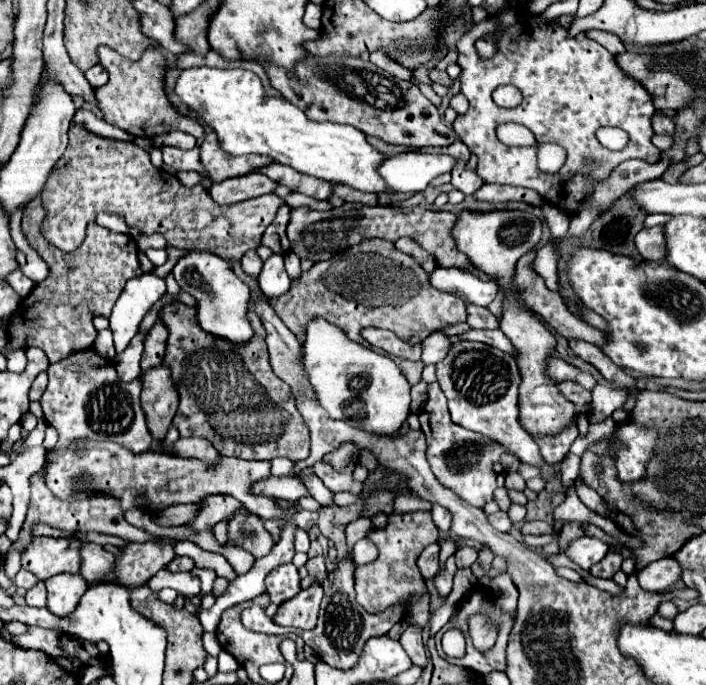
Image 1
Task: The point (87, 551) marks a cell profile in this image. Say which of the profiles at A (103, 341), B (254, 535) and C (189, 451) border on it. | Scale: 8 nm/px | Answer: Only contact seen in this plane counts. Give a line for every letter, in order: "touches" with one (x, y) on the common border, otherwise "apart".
A: apart
B: apart
C: apart

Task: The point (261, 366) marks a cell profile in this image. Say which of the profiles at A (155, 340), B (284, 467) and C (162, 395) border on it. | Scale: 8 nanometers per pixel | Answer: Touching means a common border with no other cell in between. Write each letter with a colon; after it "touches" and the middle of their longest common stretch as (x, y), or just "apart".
A: touches (167, 337)
B: touches (283, 457)
C: touches (175, 388)

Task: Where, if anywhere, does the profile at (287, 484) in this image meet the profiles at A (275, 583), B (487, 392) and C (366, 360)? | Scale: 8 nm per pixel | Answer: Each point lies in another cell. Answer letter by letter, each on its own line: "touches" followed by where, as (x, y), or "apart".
A: apart
B: apart
C: apart

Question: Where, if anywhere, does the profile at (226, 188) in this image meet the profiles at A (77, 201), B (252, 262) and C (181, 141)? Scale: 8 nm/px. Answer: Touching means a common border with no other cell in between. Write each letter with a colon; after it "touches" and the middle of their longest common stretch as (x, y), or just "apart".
A: touches (235, 202)
B: apart
C: apart

